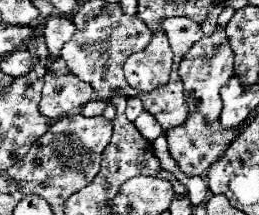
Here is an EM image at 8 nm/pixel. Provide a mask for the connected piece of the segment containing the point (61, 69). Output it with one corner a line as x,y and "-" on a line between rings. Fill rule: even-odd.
54,59
46,71
46,83
42,89
40,113
50,119
60,119
76,113
92,99
92,85
78,79
66,67
64,59

